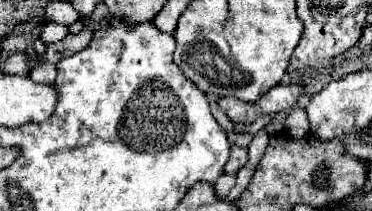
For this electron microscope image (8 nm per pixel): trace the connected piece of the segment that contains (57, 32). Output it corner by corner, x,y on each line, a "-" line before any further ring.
50,22
50,24
44,26
40,38
42,38
46,44
50,44
50,42
56,42
56,40
62,40
64,34
68,34
68,26
64,26
64,24
56,24
56,22

